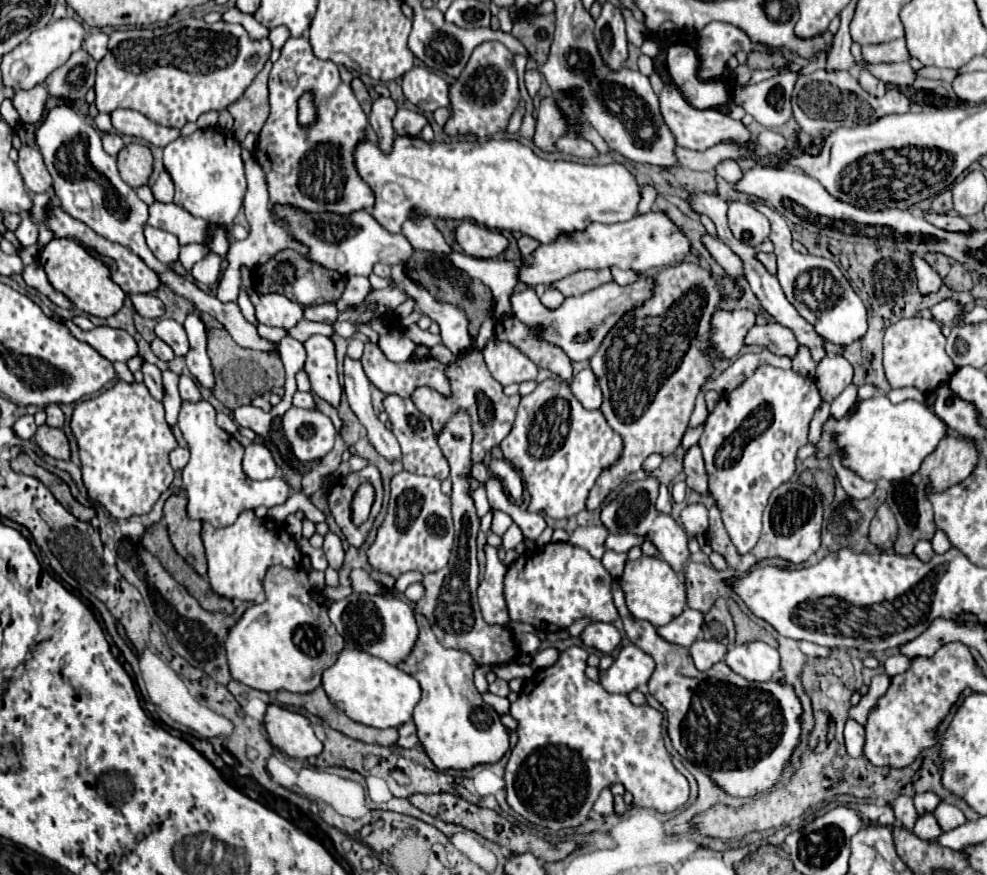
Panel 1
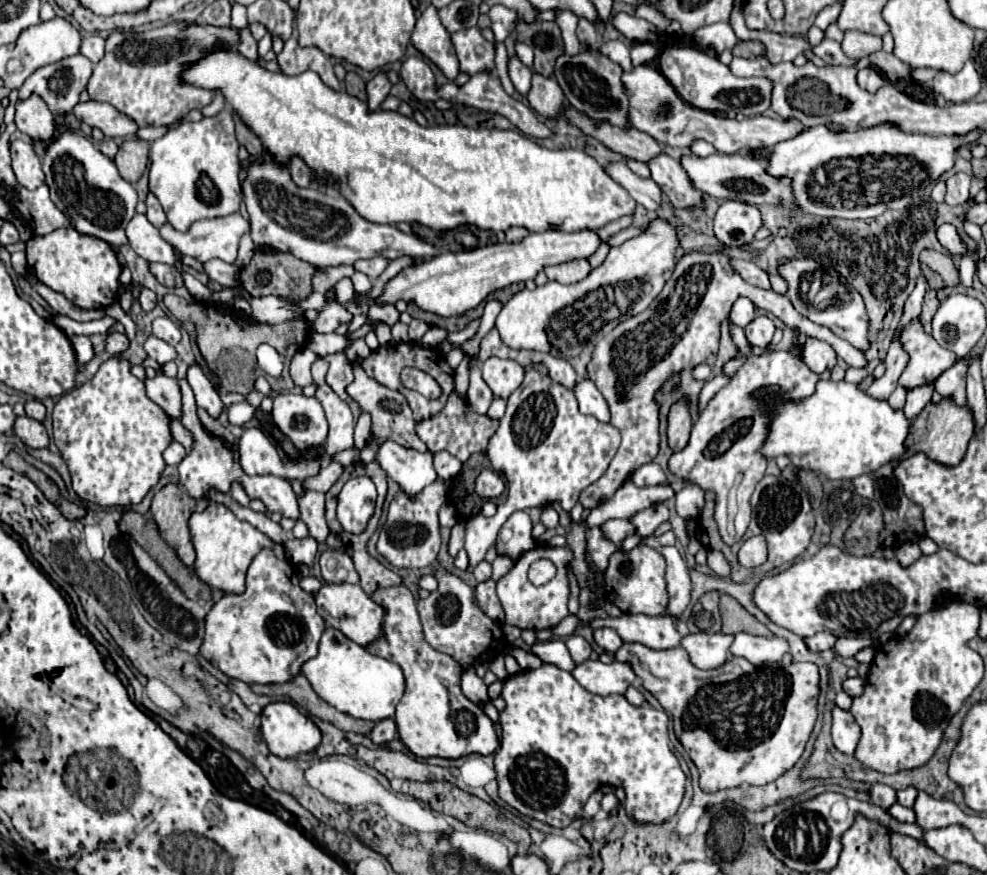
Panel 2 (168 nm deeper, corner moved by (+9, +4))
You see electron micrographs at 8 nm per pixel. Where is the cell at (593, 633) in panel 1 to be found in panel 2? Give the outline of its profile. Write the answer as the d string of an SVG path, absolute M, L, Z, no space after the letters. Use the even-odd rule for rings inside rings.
M609 627L595 629L595 631L593 631L593 639L595 639L595 643L597 643L599 647L603 647L603 649L609 651L609 653L615 653L615 651L623 645L623 639L619 639L619 635L617 635L613 629L609 629Z

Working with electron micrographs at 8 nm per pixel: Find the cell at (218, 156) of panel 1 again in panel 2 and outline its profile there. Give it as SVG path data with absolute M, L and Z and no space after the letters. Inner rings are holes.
M223 109L219 115L203 117L199 123L183 121L151 145L149 189L161 201L167 221L179 231L187 231L197 219L231 215L239 209L243 197L237 177L239 143L229 115L231 111Z

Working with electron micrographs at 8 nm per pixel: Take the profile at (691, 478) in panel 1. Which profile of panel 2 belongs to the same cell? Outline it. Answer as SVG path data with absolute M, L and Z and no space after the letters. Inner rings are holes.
M677 403L671 407L669 413L669 427L667 427L667 437L669 437L669 447L673 451L681 451L687 447L689 437L691 437L691 415L687 411L685 403Z

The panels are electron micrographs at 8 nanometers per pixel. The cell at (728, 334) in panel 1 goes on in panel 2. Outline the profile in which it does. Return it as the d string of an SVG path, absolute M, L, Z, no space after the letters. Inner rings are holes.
M741 297L733 303L733 309L729 313L729 323L737 325L737 327L745 327L749 321L753 321L753 317L755 317L753 311L755 311L755 305L749 299Z

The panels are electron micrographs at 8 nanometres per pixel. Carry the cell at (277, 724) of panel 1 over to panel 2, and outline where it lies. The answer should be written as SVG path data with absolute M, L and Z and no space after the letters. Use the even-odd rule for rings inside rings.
M279 701L261 711L261 735L269 751L289 759L299 753L311 753L321 743L321 731L295 705Z

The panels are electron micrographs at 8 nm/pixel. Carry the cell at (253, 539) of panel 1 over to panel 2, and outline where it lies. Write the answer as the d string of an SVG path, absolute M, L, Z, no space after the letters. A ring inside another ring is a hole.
M209 503L209 507L201 513L193 513L189 519L191 529L191 541L197 551L195 561L195 573L197 577L207 583L209 587L221 589L225 593L243 593L245 591L245 575L253 561L253 557L263 549L269 547L275 551L279 559L285 559L285 547L271 541L267 535L263 535L253 525L239 521L229 507L221 503Z

